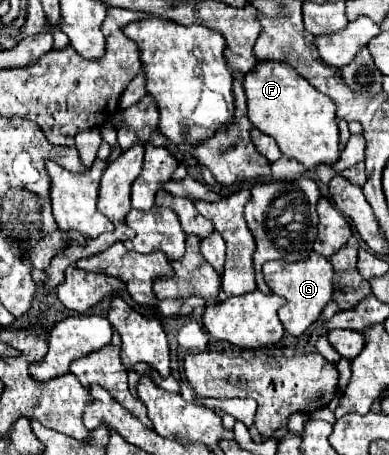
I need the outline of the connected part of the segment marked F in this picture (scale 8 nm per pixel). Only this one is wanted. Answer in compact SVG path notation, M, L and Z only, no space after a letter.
M259 61L243 79L249 105L249 121L265 135L271 135L281 153L297 159L307 169L315 165L333 165L339 159L339 131L333 101L311 87L293 67L277 61Z

